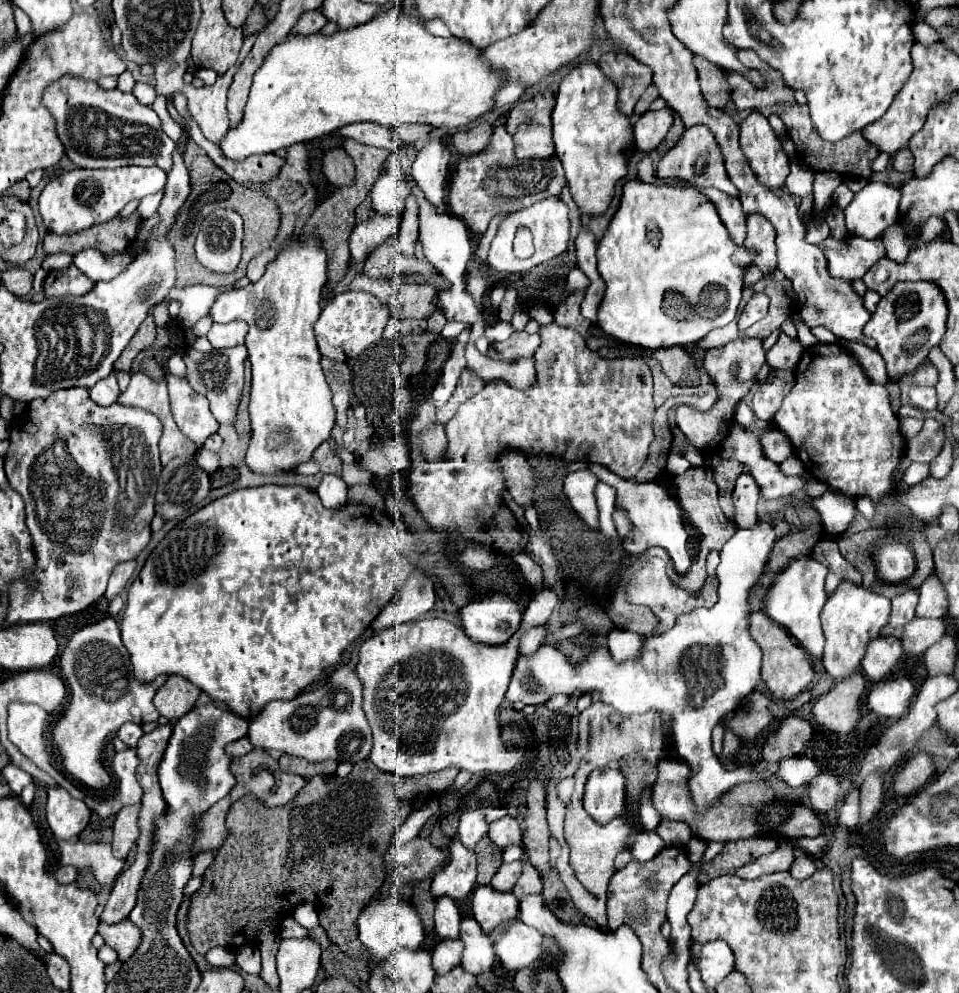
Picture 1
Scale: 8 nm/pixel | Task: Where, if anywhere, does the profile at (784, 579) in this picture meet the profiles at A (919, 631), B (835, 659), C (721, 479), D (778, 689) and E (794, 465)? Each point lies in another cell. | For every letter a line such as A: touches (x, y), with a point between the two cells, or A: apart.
A: apart
B: touches (822, 628)
C: apart
D: touches (788, 633)
E: apart

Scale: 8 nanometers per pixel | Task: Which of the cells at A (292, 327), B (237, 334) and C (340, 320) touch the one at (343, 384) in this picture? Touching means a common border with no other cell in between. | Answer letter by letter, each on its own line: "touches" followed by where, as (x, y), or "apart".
A: touches (330, 390)
B: apart
C: touches (333, 359)

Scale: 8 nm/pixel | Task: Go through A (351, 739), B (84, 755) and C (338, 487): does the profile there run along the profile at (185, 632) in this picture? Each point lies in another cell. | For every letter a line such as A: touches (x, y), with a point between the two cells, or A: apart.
A: touches (278, 700)
B: touches (130, 659)
C: touches (324, 505)

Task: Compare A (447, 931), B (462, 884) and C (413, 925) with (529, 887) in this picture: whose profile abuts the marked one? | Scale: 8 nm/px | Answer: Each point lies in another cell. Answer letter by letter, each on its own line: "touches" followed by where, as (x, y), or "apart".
A: apart
B: apart
C: apart

